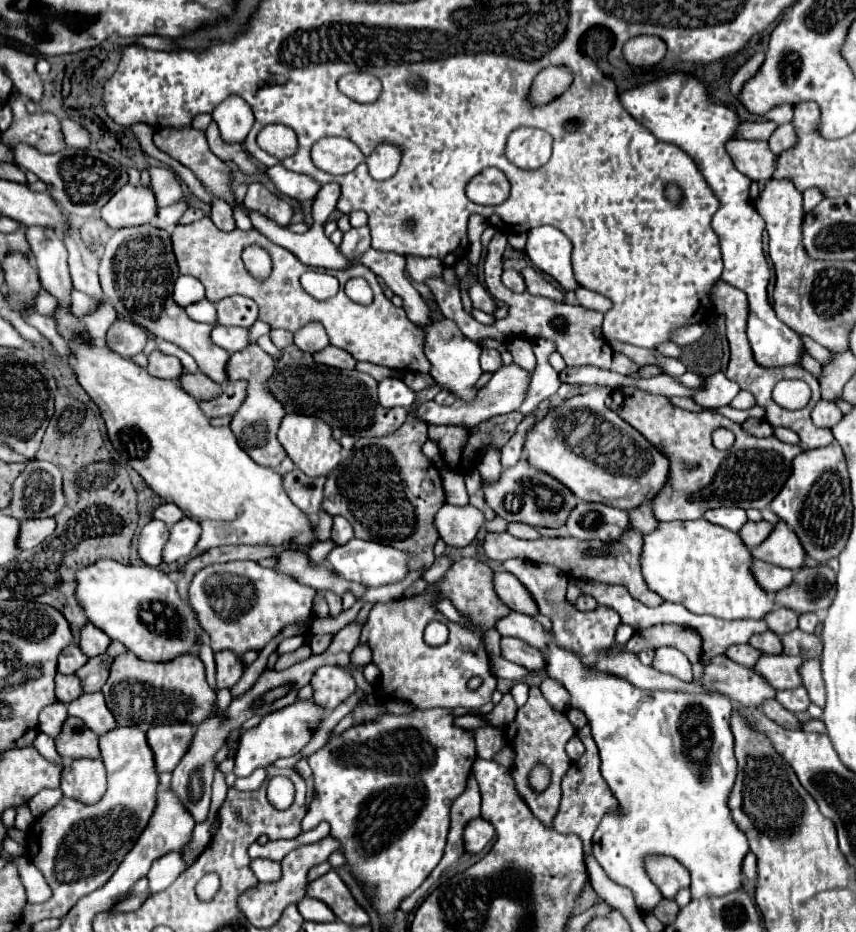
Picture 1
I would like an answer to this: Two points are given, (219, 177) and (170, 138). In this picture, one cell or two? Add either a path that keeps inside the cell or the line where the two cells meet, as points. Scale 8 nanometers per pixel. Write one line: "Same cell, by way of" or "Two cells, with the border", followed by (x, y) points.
Same cell, by way of (191, 163)

